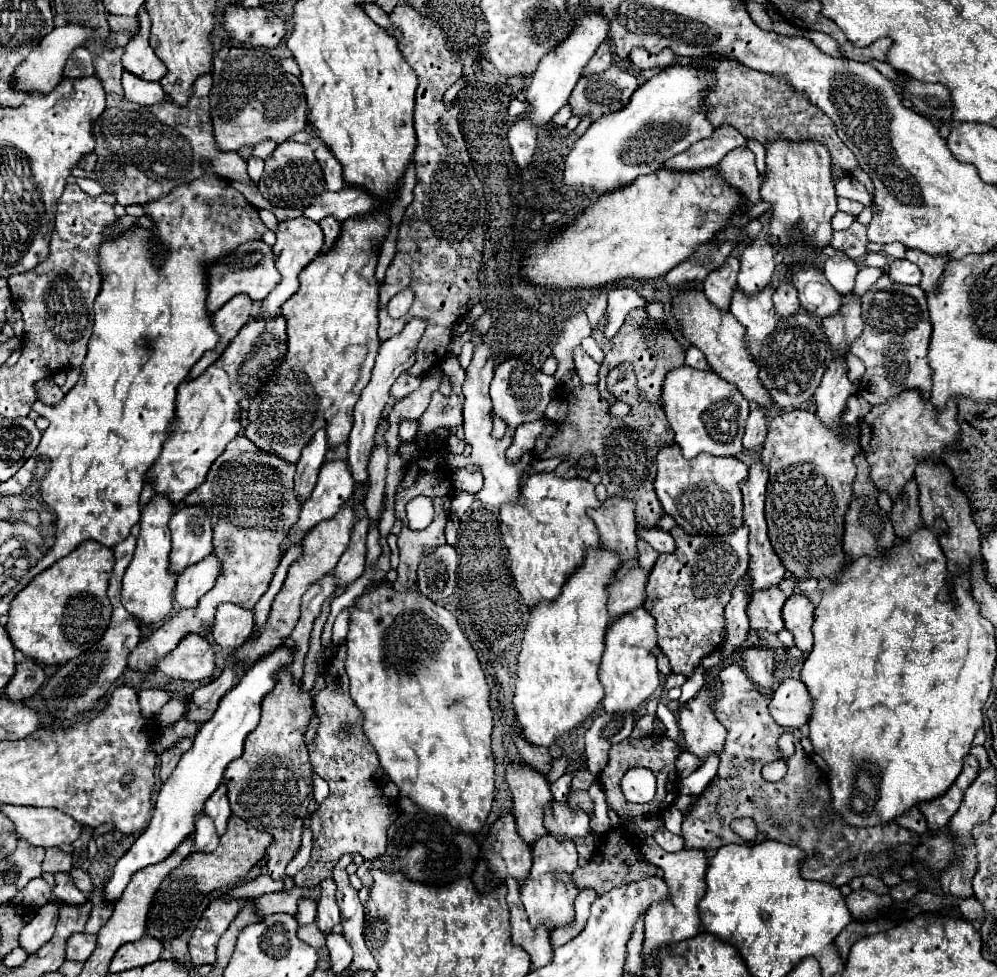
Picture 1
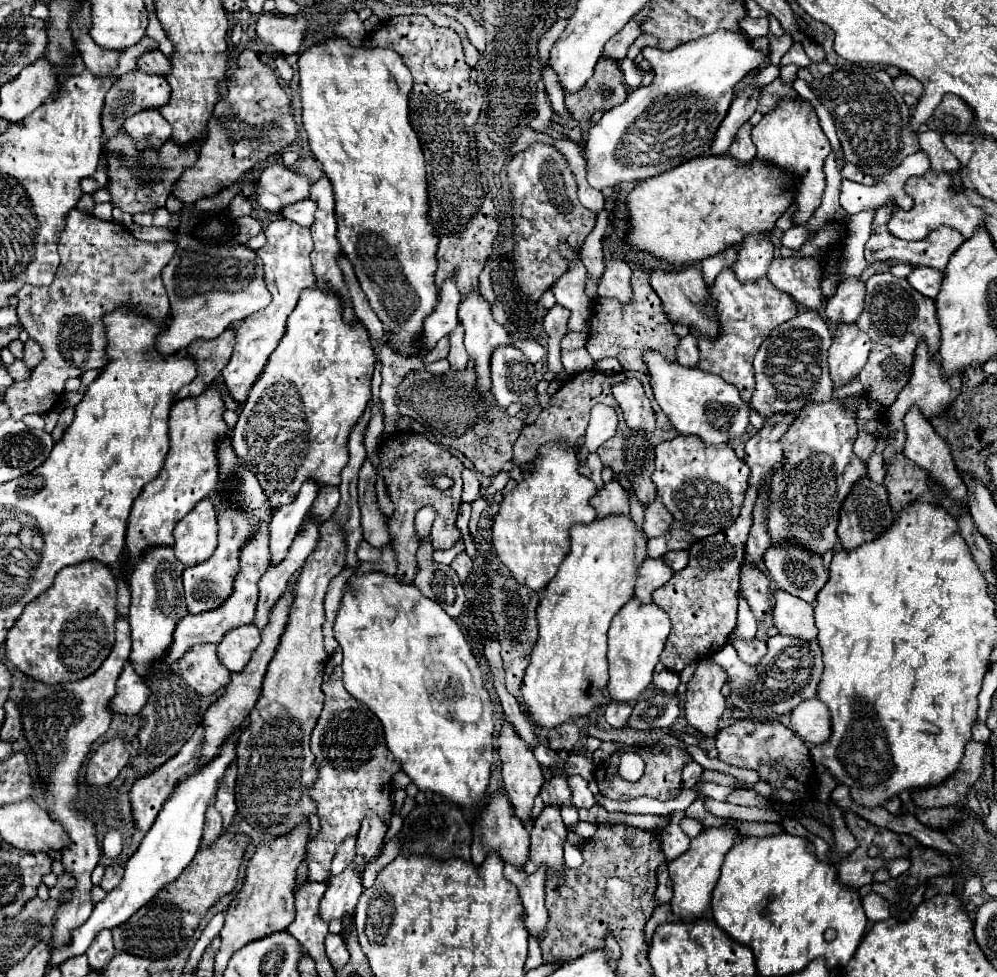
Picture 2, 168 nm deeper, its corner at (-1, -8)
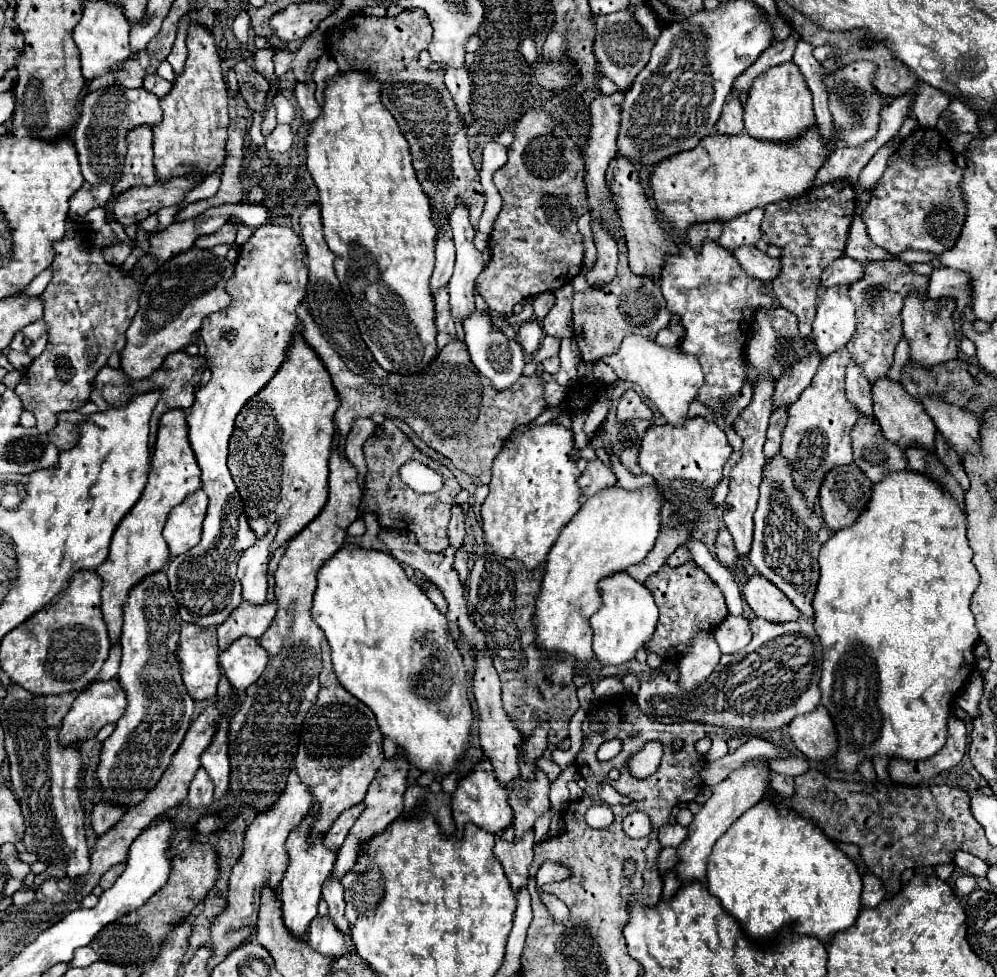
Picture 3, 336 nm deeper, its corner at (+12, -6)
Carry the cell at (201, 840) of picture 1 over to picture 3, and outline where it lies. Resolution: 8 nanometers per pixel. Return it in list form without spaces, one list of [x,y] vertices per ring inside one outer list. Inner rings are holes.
[[[198,769],[196,777],[190,783],[190,793],[188,793],[188,805],[192,809],[208,809],[212,805],[212,781],[208,779],[204,769]]]

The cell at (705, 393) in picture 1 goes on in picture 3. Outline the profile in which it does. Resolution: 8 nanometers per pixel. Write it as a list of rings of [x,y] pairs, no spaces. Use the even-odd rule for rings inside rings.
[[[626,335],[626,337],[624,337],[624,341],[622,341],[622,345],[620,345],[620,351],[618,351],[618,353],[614,353],[614,355],[610,355],[610,357],[604,357],[604,358],[602,358],[602,359],[600,359],[600,360],[597,360],[597,361],[595,361],[595,362],[584,362],[584,364],[586,364],[586,365],[589,365],[589,366],[591,366],[591,367],[593,367],[593,366],[594,366],[594,365],[595,365],[595,364],[597,364],[597,363],[598,363],[598,362],[599,362],[599,361],[604,361],[604,363],[608,363],[608,365],[610,365],[610,367],[612,367],[612,369],[614,369],[614,371],[616,371],[616,375],[618,375],[618,377],[620,377],[620,379],[624,379],[624,381],[632,381],[632,383],[638,383],[638,385],[640,385],[640,389],[642,389],[642,395],[644,395],[644,397],[646,397],[646,399],[648,399],[648,401],[650,401],[650,403],[654,403],[654,407],[656,407],[656,409],[658,409],[658,411],[660,411],[660,413],[662,413],[662,415],[664,415],[664,419],[666,419],[666,423],[668,423],[668,425],[676,425],[676,427],[682,427],[682,423],[684,423],[684,421],[686,421],[686,419],[688,419],[688,411],[690,411],[690,405],[692,405],[692,403],[694,403],[694,401],[696,401],[696,395],[698,395],[698,389],[700,389],[700,387],[702,387],[702,383],[704,383],[704,373],[702,373],[702,367],[700,367],[700,363],[698,363],[698,359],[694,359],[694,357],[692,357],[692,355],[684,355],[684,353],[680,353],[680,351],[678,351],[678,347],[672,347],[672,349],[668,349],[668,347],[660,347],[660,345],[656,345],[656,343],[654,343],[654,341],[650,341],[650,339],[644,339],[644,337],[640,337],[640,335]]]

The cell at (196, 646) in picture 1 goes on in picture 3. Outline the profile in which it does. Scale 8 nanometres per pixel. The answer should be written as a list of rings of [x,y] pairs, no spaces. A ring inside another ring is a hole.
[[[192,623],[182,627],[178,661],[184,687],[192,699],[210,699],[220,681],[216,629],[202,629]]]

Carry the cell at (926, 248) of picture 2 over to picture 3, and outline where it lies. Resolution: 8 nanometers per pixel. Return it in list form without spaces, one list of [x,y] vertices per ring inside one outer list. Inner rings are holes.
[[[936,129],[914,131],[888,159],[888,169],[876,183],[872,199],[864,209],[862,221],[870,241],[890,253],[912,249],[940,255],[948,245],[956,243],[966,219],[958,189],[960,181],[962,169],[954,163],[946,139]]]

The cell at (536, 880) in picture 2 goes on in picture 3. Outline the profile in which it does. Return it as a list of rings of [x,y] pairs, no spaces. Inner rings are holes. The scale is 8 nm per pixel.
[[[534,831],[524,833],[518,841],[504,841],[502,835],[504,833],[496,833],[494,855],[502,863],[512,891],[518,893],[528,883],[528,867],[534,859]]]

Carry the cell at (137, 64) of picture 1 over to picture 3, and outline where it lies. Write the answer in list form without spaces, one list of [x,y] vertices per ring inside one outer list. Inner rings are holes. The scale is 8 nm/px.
[[[104,87],[94,93],[84,95],[80,119],[74,127],[74,145],[78,151],[82,175],[88,183],[116,183],[120,179],[122,163],[126,157],[126,131],[138,125],[154,125],[162,119],[160,99],[140,89],[124,89],[124,87]]]

